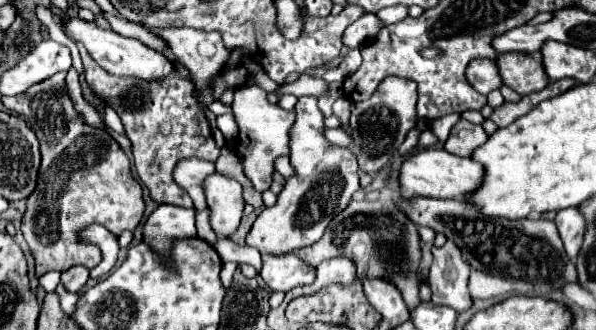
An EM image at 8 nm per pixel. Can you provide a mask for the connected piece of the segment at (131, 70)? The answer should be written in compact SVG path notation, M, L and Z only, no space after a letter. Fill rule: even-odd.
M63 17L61 25L65 27L65 33L73 41L85 45L85 49L89 51L89 55L105 71L109 71L111 75L125 75L125 77L137 77L137 79L143 79L143 81L155 81L155 79L161 79L161 77L165 77L165 75L169 75L169 73L175 71L173 63L163 53L159 53L155 49L149 49L139 39L123 37L123 35L111 31L111 29L101 29L95 23L81 21L79 17Z

